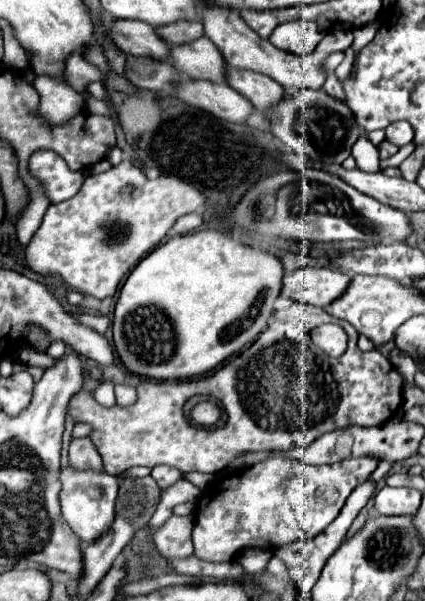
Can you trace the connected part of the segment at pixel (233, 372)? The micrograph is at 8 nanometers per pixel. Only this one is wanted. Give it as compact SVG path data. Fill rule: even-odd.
M293 302L285 310L275 312L273 324L255 340L253 346L243 350L239 356L231 358L223 368L219 368L213 376L205 376L199 380L171 380L171 382L153 382L143 380L137 390L137 402L133 406L113 406L113 408L101 408L101 404L95 402L93 394L87 390L77 392L69 402L69 414L75 418L75 422L87 422L93 426L91 440L95 448L99 450L103 458L105 472L117 476L133 466L159 466L167 464L183 474L187 472L203 472L203 474L215 474L221 472L233 458L245 452L257 452L257 450L291 450L299 446L309 446L313 440L317 440L321 434L345 428L345 426L379 426L387 422L395 410L401 404L401 392L405 386L405 380L401 372L397 372L389 358L385 358L381 352L363 352L357 348L357 330L351 328L351 324L345 324L343 320L337 320L329 314L325 314L321 308L303 306ZM321 324L339 324L347 338L349 346L345 354L339 358L333 358L325 354L323 350L315 348L311 342L311 330ZM197 394L213 396L221 402L223 410L227 412L229 420L223 427L208 430L204 427L196 427L187 422L183 416L183 404Z

